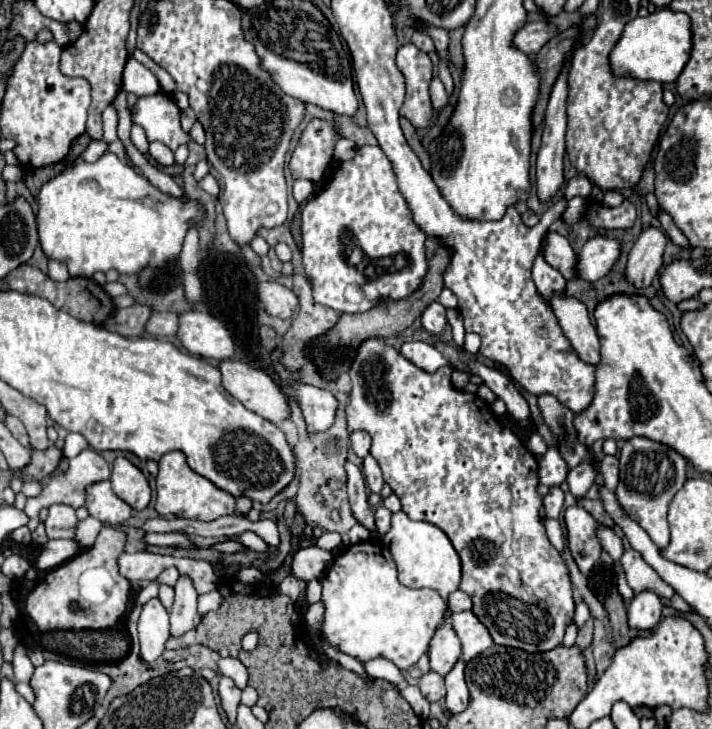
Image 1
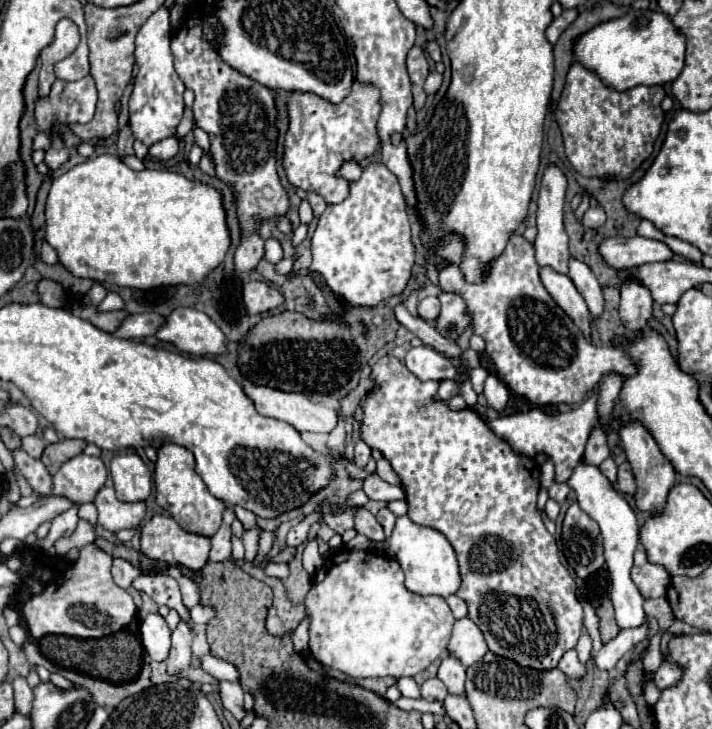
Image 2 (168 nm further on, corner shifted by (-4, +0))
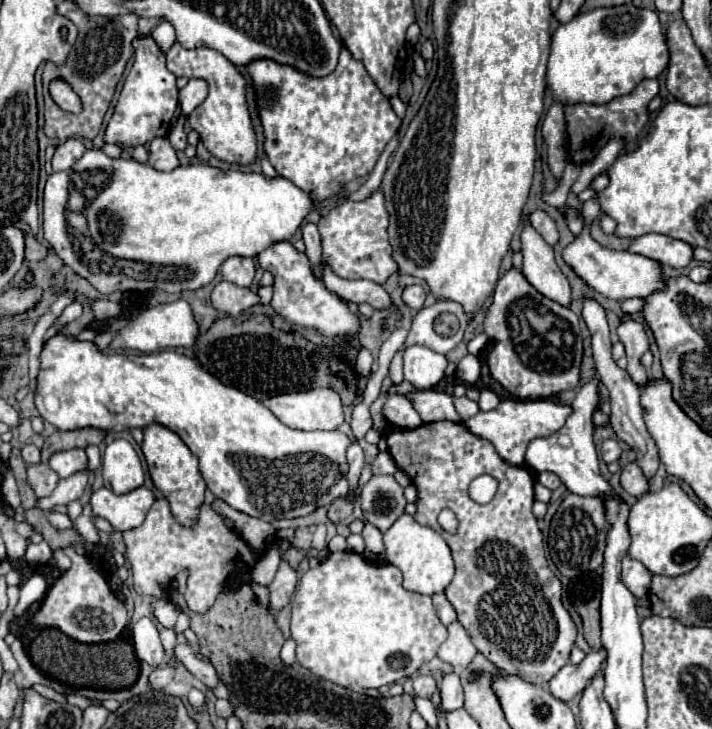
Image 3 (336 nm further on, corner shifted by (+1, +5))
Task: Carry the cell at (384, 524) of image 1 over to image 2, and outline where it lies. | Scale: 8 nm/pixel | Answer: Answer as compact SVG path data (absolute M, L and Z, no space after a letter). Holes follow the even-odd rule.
M385 506L385 508L381 508L381 510L377 512L377 522L383 526L385 536L391 536L393 526L395 526L395 520L397 520L397 516L395 516L387 506Z

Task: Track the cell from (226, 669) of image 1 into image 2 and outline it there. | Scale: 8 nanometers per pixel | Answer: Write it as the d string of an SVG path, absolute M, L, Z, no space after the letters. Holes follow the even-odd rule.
M211 654L199 656L199 662L201 662L201 668L203 668L207 674L215 676L217 680L239 682L239 670L237 670L233 664L225 662L225 660L221 660L221 658L215 658L215 656L211 656Z

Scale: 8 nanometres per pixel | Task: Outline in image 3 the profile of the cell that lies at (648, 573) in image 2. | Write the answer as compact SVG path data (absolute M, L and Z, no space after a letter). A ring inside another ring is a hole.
M626 555L622 559L622 581L634 593L634 597L644 597L650 591L652 573L640 561L634 561L630 555Z

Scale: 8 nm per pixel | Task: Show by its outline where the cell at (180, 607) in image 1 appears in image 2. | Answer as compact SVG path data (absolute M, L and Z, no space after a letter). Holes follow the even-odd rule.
M179 622L179 626L171 634L171 638L173 638L171 654L165 662L167 662L167 674L175 676L175 674L181 674L183 670L187 670L191 666L191 660L193 660L193 654L191 654L193 632L189 630L189 626L185 622Z

